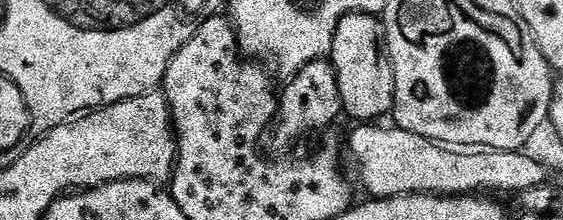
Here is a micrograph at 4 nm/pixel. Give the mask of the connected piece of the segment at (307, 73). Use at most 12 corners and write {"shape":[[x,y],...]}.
{"shape":[[331,60],[306,63],[278,97],[284,149],[344,113]]}

